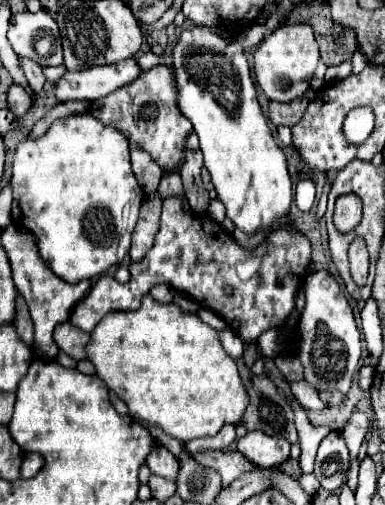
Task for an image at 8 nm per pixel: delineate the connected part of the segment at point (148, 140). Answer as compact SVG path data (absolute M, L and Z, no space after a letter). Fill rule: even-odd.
M158 65L150 71L144 71L134 83L106 95L104 99L96 99L90 103L90 113L104 125L116 127L126 135L128 141L138 143L142 151L146 151L164 171L176 171L184 159L184 141L192 131L192 123L180 115L176 107L176 79L170 67Z

